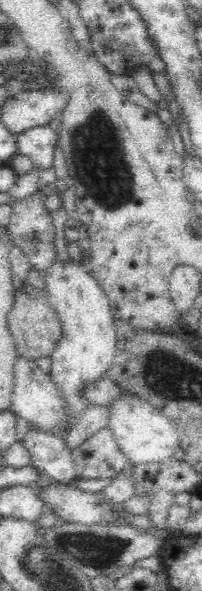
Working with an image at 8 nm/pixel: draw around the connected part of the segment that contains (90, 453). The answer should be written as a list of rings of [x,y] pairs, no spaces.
[[[110,427],[71,450],[75,471],[82,479],[112,479],[129,464]]]

